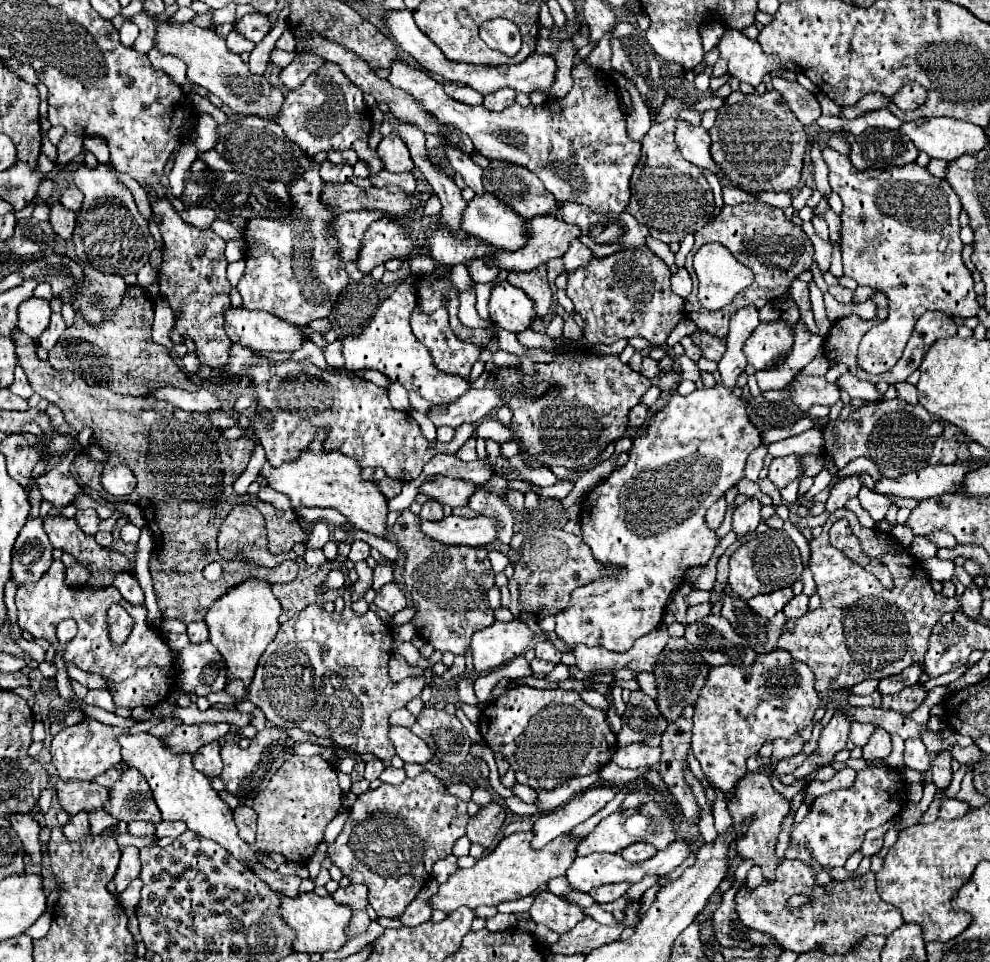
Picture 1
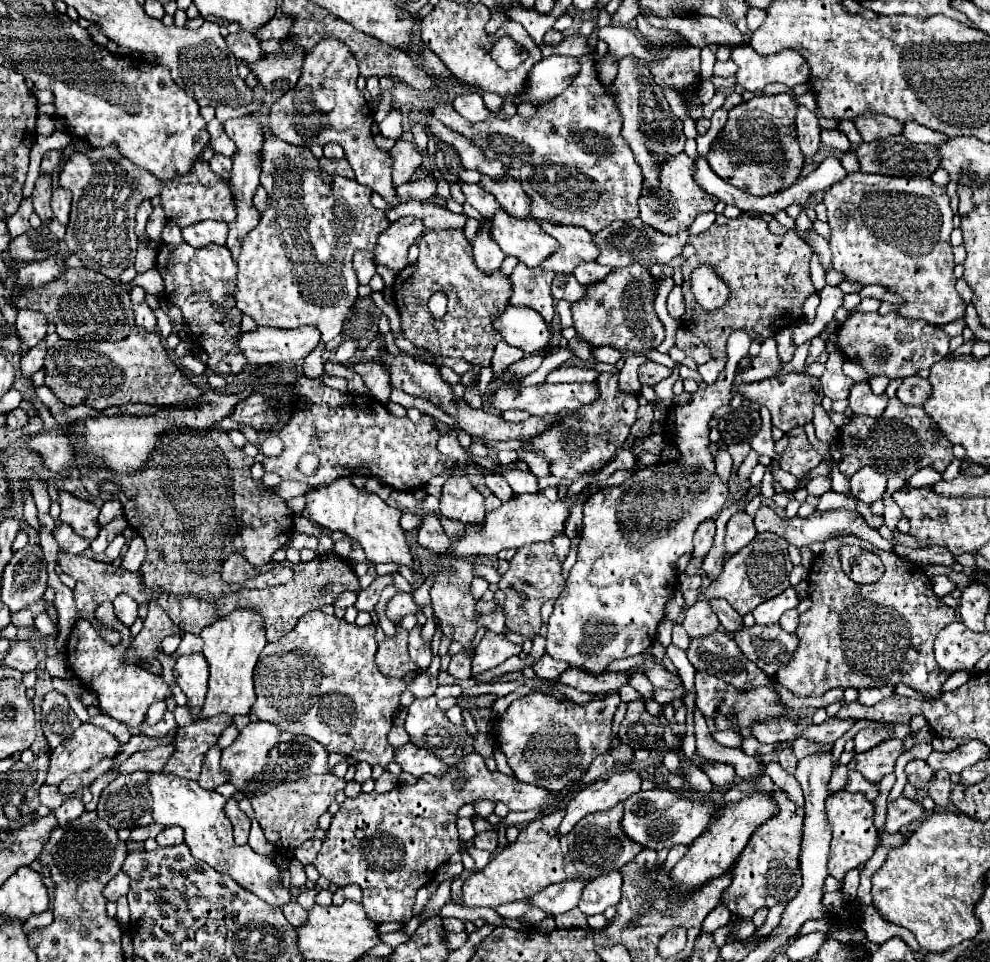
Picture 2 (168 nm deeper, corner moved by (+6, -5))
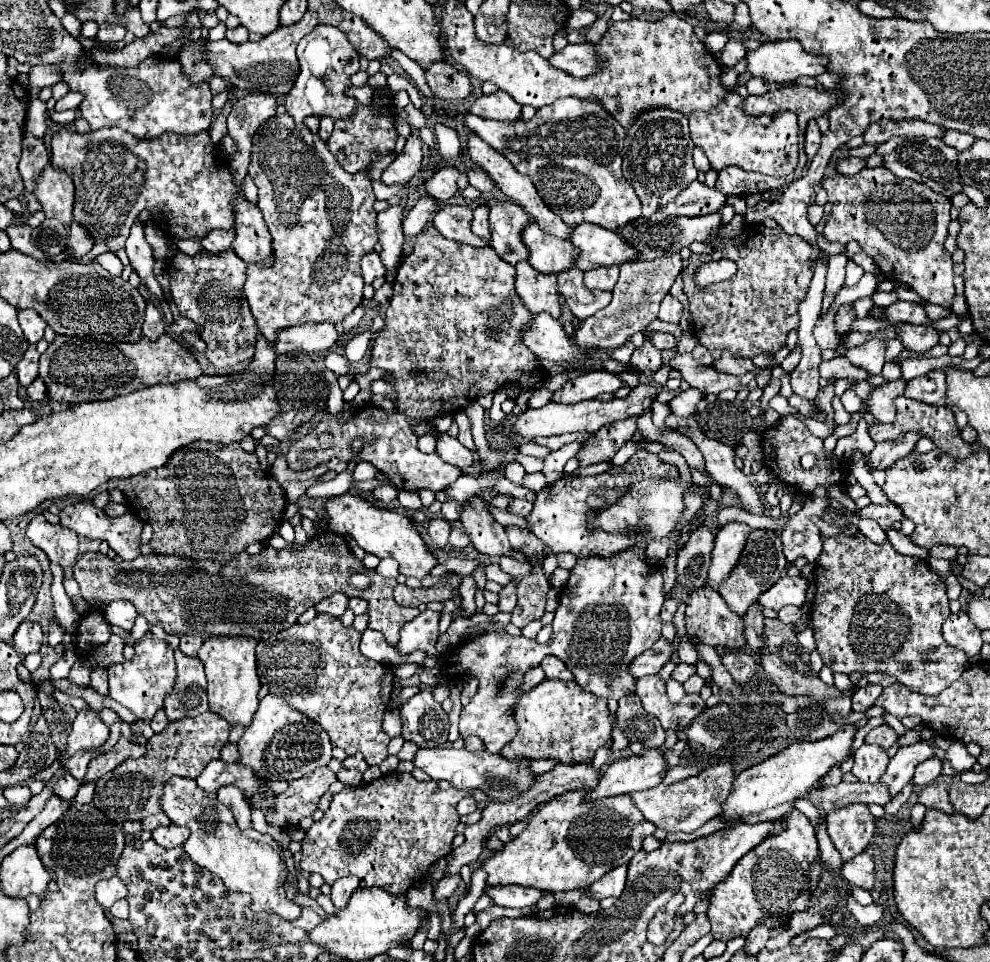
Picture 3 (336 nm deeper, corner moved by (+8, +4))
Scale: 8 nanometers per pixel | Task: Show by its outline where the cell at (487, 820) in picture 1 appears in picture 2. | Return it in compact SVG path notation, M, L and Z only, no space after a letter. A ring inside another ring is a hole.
M496 831L478 833L478 835L474 837L474 845L476 845L478 849L486 849L486 851L494 853L496 847L498 847L498 833L496 833Z

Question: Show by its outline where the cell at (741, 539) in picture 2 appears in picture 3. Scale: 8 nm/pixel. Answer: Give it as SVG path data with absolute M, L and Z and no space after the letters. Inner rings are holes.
M728 522L720 528L720 532L716 534L716 546L712 550L712 564L708 570L712 586L718 586L736 566L750 532L752 528L744 522Z

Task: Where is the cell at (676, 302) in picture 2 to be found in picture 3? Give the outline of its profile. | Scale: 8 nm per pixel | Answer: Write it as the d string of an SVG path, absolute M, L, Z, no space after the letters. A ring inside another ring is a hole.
M666 294L664 300L662 300L662 304L660 304L658 318L664 320L664 322L676 322L678 324L680 318L682 318L682 310L684 310L682 302L678 298L674 298L672 294Z

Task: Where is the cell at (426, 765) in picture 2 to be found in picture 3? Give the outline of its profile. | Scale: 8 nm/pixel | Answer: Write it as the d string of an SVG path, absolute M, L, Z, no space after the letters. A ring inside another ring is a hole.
M420 748L414 756L414 766L424 770L432 780L448 780L454 788L478 788L490 796L490 800L504 800L520 790L526 790L532 784L534 774L528 770L530 760L508 762L500 754L478 752L472 754L466 748Z

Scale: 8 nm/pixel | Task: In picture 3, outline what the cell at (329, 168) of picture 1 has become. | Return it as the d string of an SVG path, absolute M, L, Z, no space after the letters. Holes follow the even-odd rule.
M356 106L356 118L352 122L336 122L334 132L328 140L328 150L336 156L340 166L348 172L360 172L364 170L364 162L368 162L368 154L372 150L392 150L396 144L396 128L394 122L388 116L386 106L378 106L382 110L380 116L372 114L370 106Z

